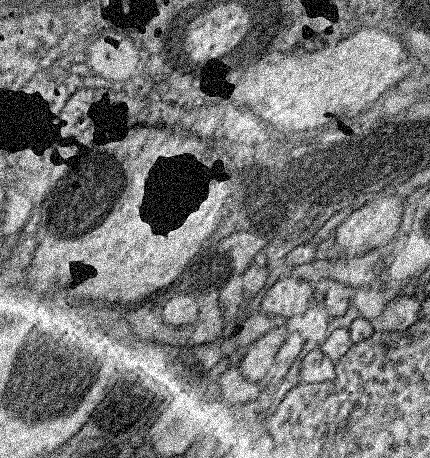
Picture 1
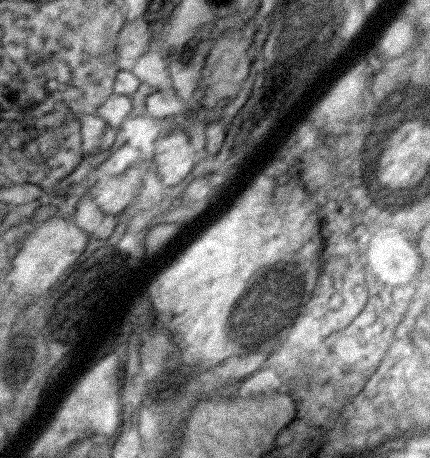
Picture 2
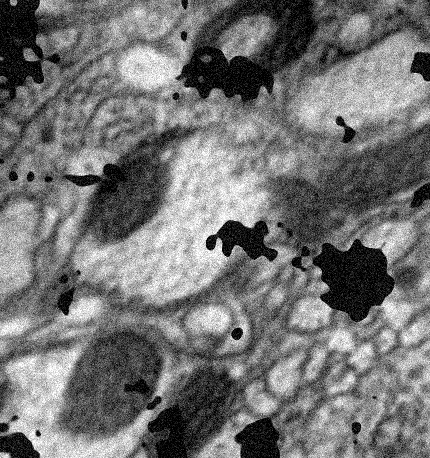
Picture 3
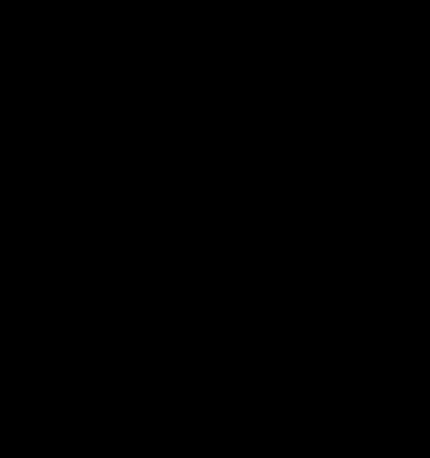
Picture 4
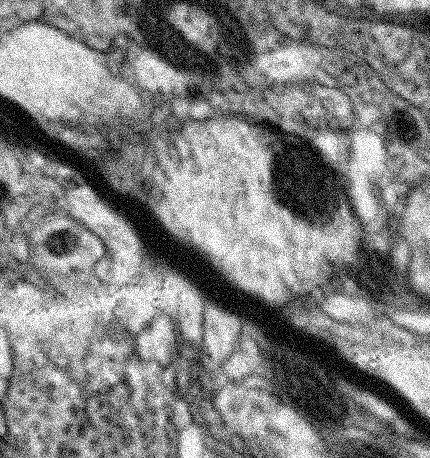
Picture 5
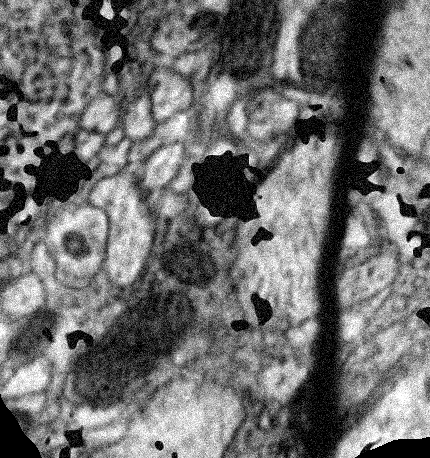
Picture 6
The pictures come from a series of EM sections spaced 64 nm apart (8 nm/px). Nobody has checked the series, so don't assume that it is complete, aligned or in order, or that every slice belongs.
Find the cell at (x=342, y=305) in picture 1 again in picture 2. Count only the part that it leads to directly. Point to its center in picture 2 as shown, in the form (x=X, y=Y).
(x=159, y=106)

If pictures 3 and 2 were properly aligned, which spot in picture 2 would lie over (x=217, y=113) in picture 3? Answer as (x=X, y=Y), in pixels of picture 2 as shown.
(x=338, y=191)

